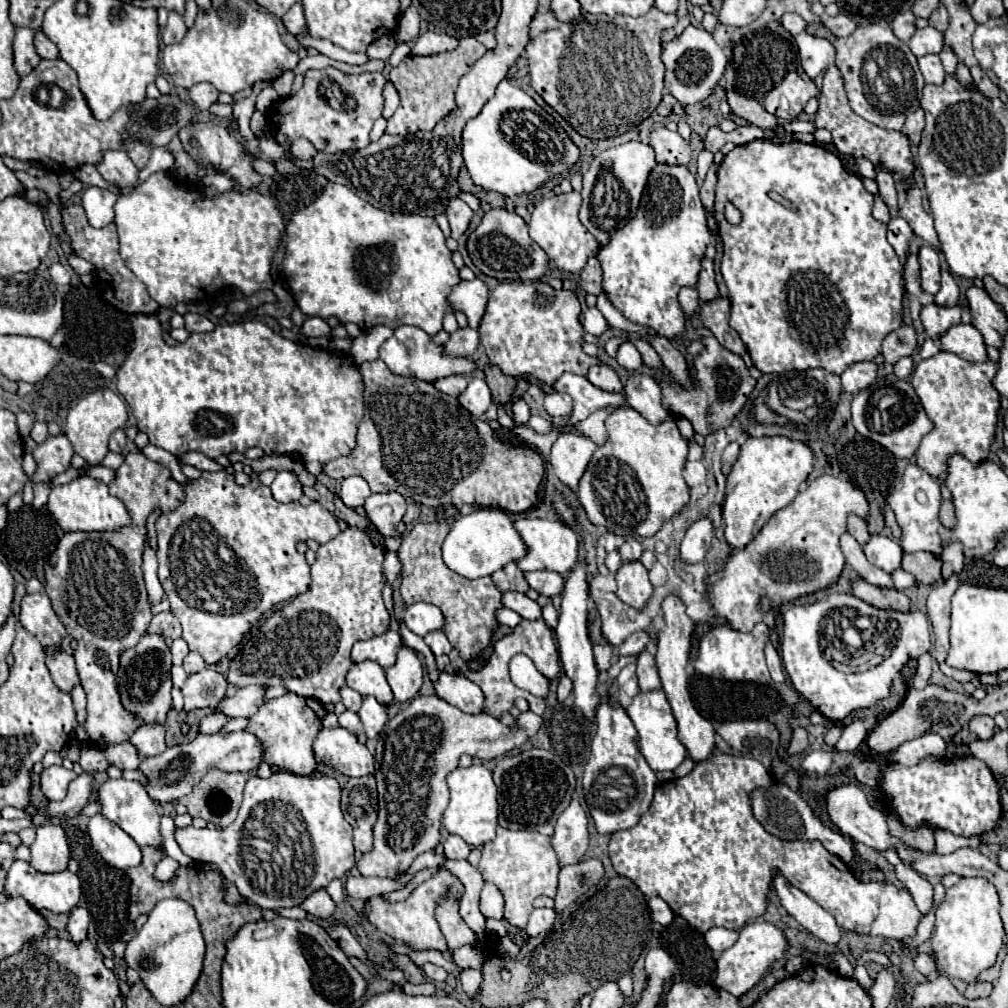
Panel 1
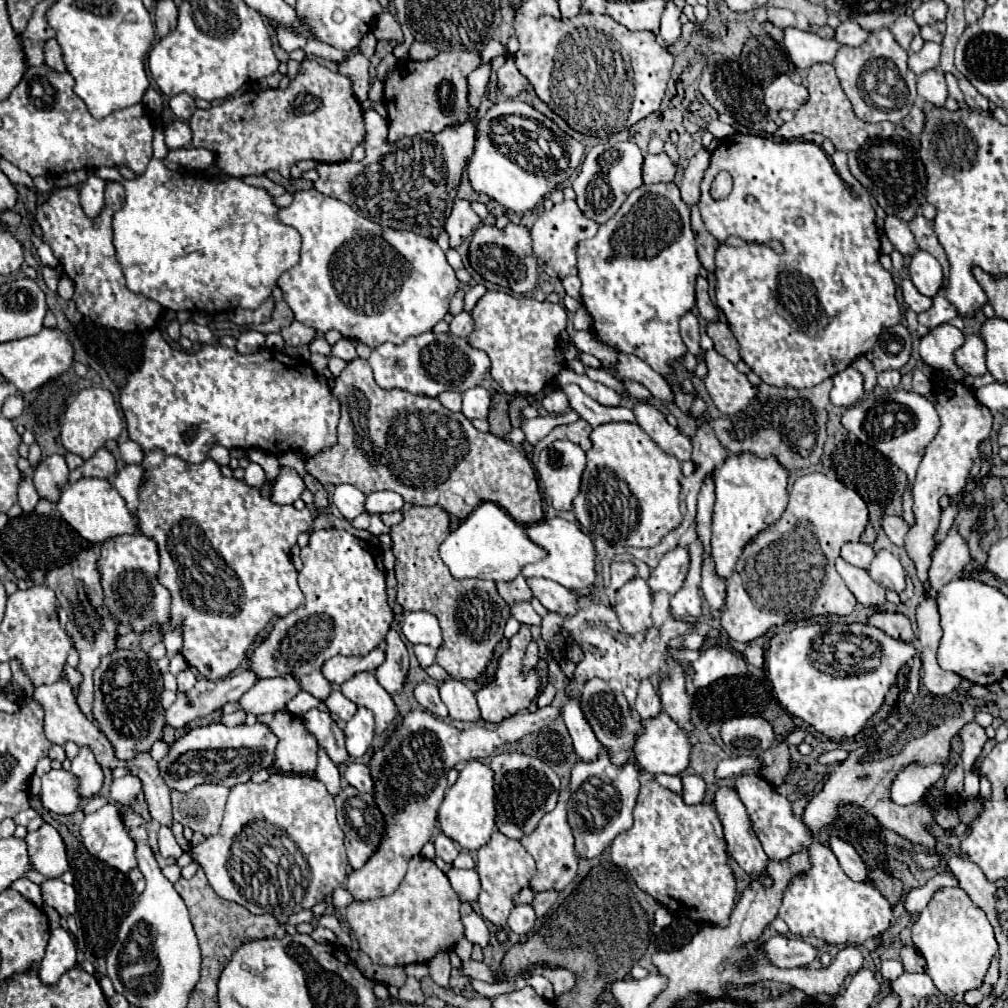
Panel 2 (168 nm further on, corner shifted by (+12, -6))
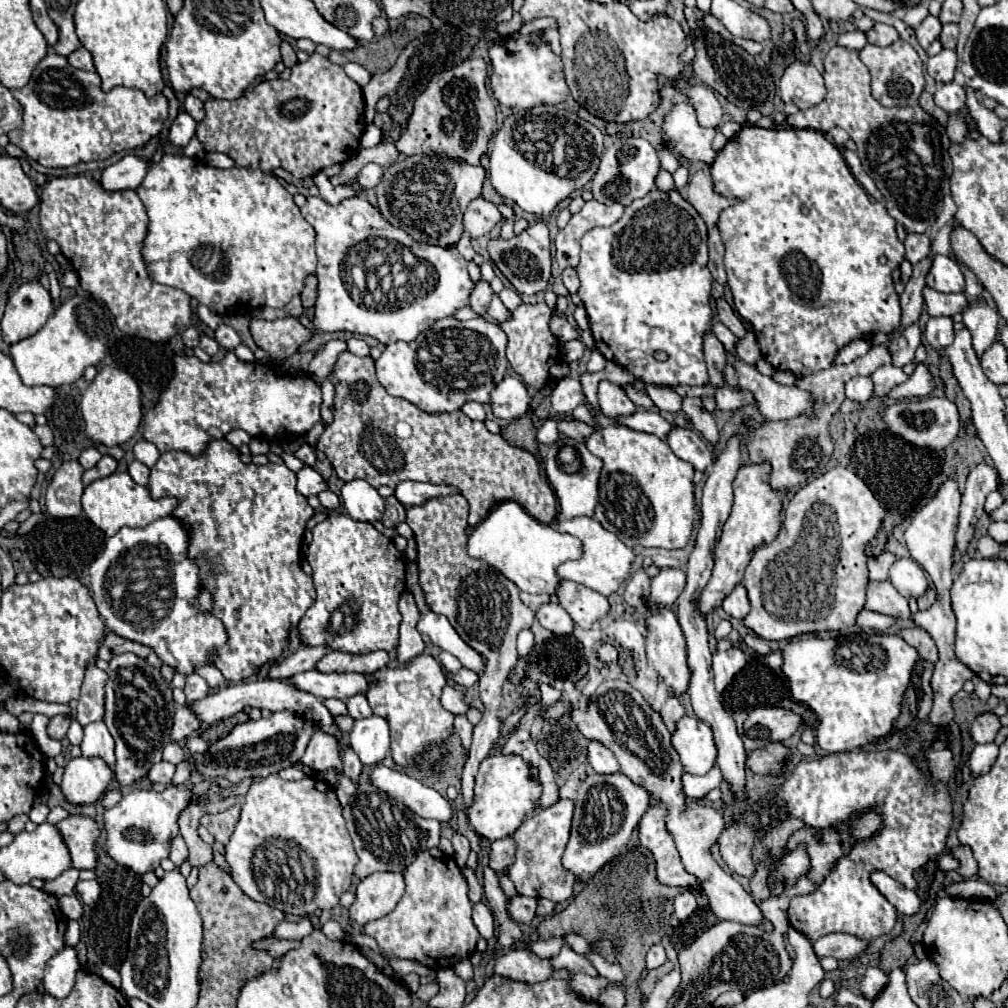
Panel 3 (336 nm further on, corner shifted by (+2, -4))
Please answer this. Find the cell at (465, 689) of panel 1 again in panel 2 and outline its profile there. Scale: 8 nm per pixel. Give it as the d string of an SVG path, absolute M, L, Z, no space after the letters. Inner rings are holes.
M447 679L445 683L441 683L439 693L441 693L441 699L447 705L449 715L453 719L459 719L459 721L477 721L477 719L481 719L475 695L463 681Z

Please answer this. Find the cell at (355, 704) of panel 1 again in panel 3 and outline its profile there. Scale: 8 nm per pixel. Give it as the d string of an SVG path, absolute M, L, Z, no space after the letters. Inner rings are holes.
M357 693L357 697L349 697L349 701L345 701L347 711L353 719L363 719L363 717L371 717L373 711L367 703L367 697L363 693Z

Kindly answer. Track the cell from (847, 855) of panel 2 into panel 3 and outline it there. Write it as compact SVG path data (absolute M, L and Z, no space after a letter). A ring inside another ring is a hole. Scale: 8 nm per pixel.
M873 871L871 873L871 881L873 885L887 897L887 901L903 915L913 915L919 911L921 899L917 897L915 891L903 887L901 883L897 883L893 877L889 877L885 871Z

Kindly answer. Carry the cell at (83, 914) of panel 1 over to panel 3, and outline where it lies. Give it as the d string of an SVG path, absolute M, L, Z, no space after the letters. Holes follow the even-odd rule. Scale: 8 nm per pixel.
M65 945L55 957L51 957L45 965L45 977L43 985L45 991L51 993L57 999L63 999L69 995L69 991L75 985L75 975L81 969L77 951L71 945Z

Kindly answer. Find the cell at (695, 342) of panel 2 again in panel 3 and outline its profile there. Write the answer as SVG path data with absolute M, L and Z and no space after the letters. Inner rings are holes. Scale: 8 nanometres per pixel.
M707 331L703 337L703 351L705 351L707 369L709 369L709 383L721 387L725 383L721 373L725 367L725 349L711 331Z

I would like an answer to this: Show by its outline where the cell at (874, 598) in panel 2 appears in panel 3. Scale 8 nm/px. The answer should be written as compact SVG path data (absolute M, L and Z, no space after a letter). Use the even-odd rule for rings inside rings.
M869 581L867 583L867 601L865 609L891 615L891 617L909 617L907 599L889 583L889 581Z

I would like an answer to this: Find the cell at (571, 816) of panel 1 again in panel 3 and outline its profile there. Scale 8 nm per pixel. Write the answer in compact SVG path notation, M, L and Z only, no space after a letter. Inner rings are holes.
M559 799L555 805L551 805L547 809L537 809L513 833L513 837L517 841L517 859L509 867L509 879L515 883L519 895L545 897L545 899L551 899L553 903L563 903L573 895L575 885L579 881L573 873L569 873L561 865L561 857L563 857L565 845L569 841L571 817L573 817L573 801Z

